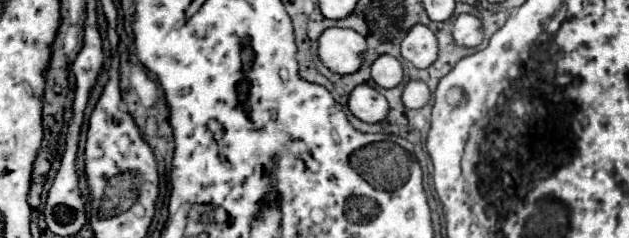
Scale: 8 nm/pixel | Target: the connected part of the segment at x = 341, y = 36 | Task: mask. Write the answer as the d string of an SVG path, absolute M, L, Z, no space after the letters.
M331 27L319 37L319 59L339 75L355 73L365 61L365 37L351 29Z

